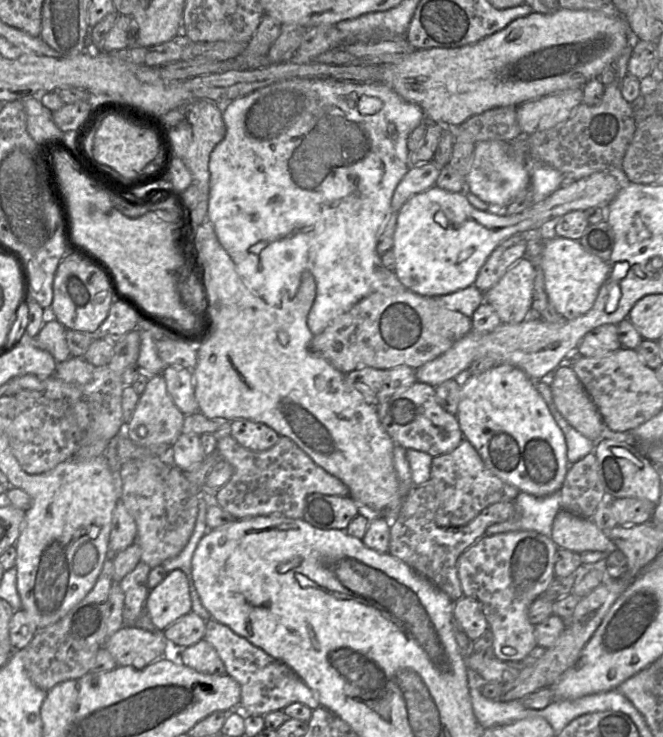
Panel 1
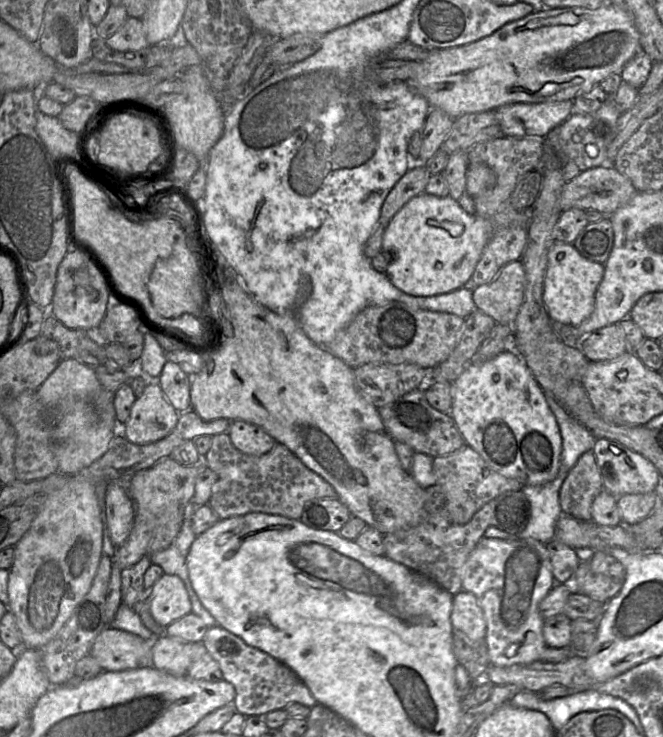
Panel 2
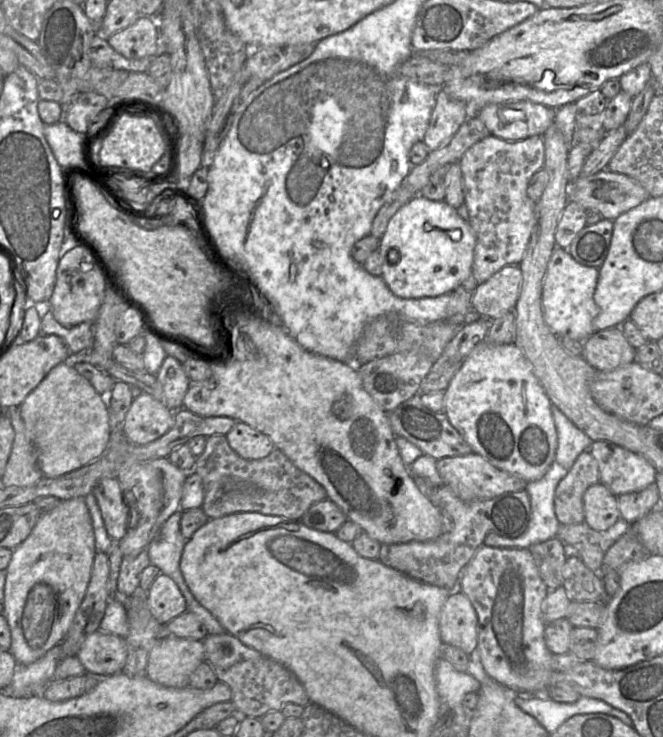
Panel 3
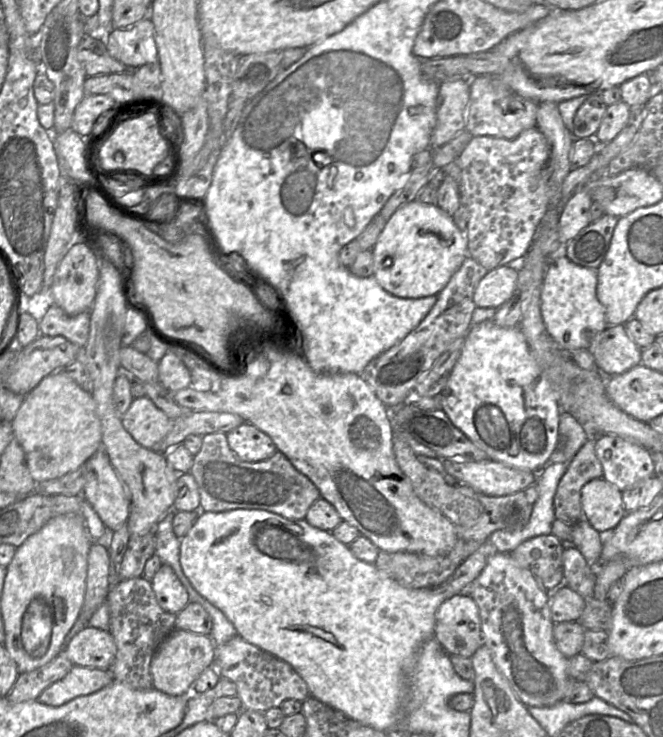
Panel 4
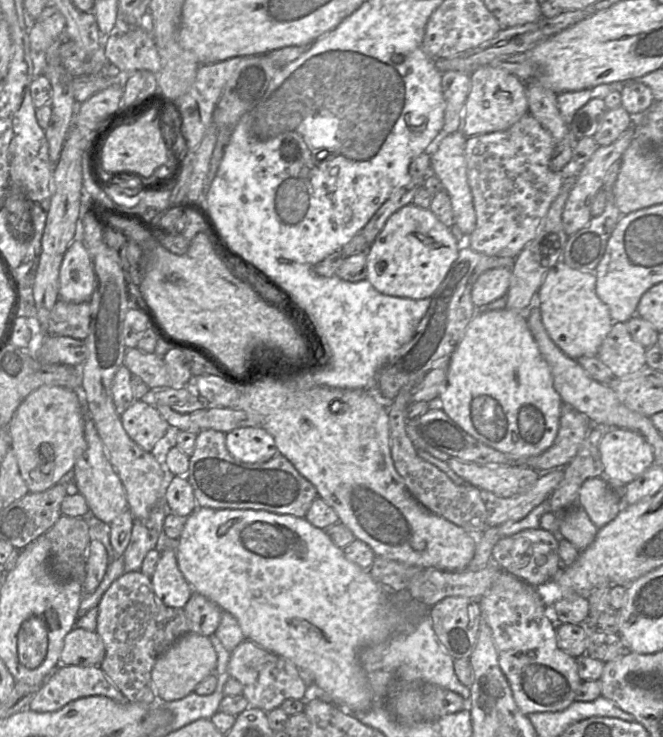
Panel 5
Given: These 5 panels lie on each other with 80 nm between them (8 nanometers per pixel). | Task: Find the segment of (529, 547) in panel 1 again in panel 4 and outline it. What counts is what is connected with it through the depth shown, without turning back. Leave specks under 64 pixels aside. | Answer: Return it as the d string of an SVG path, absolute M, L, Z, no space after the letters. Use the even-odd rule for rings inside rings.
M495 552L478 577L466 587L466 594L477 604L481 620L481 637L498 671L509 683L515 696L526 707L550 707L561 702L570 683L568 658L556 647L549 596L533 574L521 567L510 553Z

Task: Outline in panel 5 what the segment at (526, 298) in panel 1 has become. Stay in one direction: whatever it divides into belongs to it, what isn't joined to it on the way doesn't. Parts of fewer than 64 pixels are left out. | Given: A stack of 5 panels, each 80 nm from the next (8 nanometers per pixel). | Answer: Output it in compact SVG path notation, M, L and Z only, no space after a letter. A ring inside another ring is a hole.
M493 268L483 272L474 283L471 299L476 307L482 307L507 294L511 283L511 268Z

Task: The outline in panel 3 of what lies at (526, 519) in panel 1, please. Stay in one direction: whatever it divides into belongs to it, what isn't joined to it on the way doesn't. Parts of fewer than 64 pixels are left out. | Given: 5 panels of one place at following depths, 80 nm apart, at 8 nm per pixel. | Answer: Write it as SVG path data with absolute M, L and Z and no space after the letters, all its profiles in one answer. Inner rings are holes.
M554 461L542 478L528 482L525 490L530 497L531 517L526 530L513 538L490 532L484 539L484 545L522 549L556 537L560 522L555 514L554 495L567 473L566 468Z

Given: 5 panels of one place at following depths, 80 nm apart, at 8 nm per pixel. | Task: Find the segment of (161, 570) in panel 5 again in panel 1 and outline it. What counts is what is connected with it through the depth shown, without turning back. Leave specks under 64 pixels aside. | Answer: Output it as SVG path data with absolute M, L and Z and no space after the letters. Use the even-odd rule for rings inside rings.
M181 570L169 572L166 578L149 592L146 612L158 631L164 631L191 611L189 585Z

